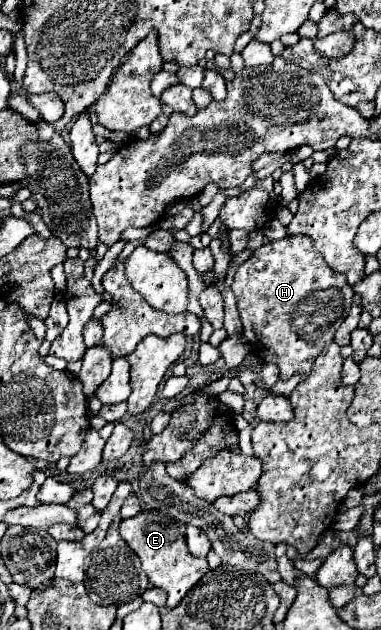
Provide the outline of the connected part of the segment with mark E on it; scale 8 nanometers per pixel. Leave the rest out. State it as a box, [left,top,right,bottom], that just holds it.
[120,511,208,607]

